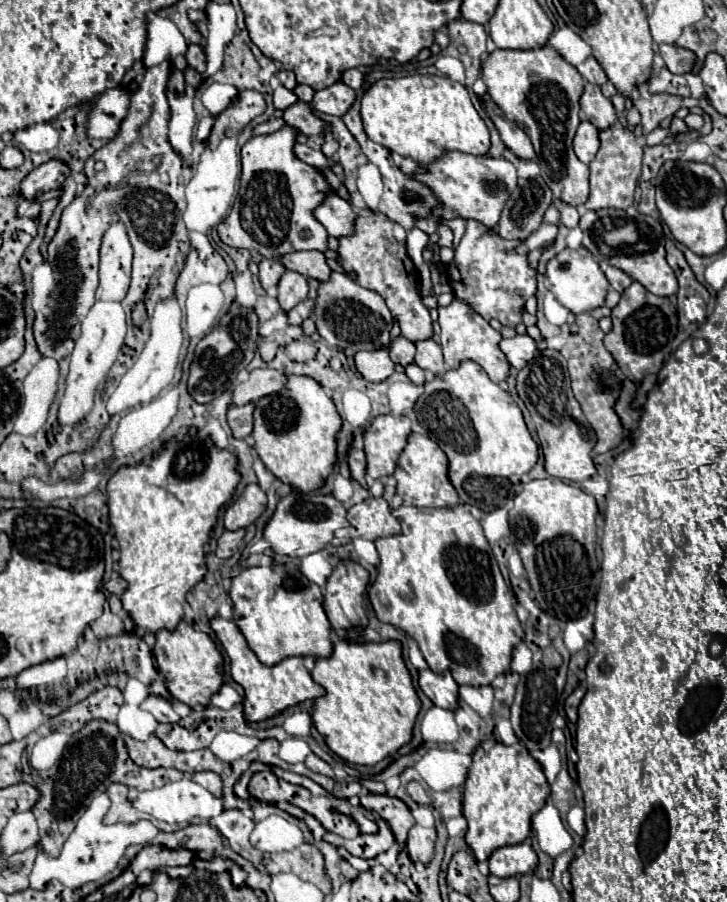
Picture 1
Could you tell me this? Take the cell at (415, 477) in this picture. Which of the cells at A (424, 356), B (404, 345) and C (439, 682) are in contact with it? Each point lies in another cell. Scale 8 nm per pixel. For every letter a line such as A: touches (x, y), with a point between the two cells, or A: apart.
A: apart
B: apart
C: apart

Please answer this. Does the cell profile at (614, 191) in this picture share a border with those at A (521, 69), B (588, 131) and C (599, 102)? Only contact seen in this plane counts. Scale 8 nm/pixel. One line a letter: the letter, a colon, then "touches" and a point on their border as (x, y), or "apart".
A: touches (589, 186)
B: touches (599, 146)
C: touches (608, 126)

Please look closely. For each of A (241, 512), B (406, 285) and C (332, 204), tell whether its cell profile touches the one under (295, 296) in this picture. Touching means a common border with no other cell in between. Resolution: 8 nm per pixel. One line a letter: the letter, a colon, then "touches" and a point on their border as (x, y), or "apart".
A: apart
B: apart
C: apart

